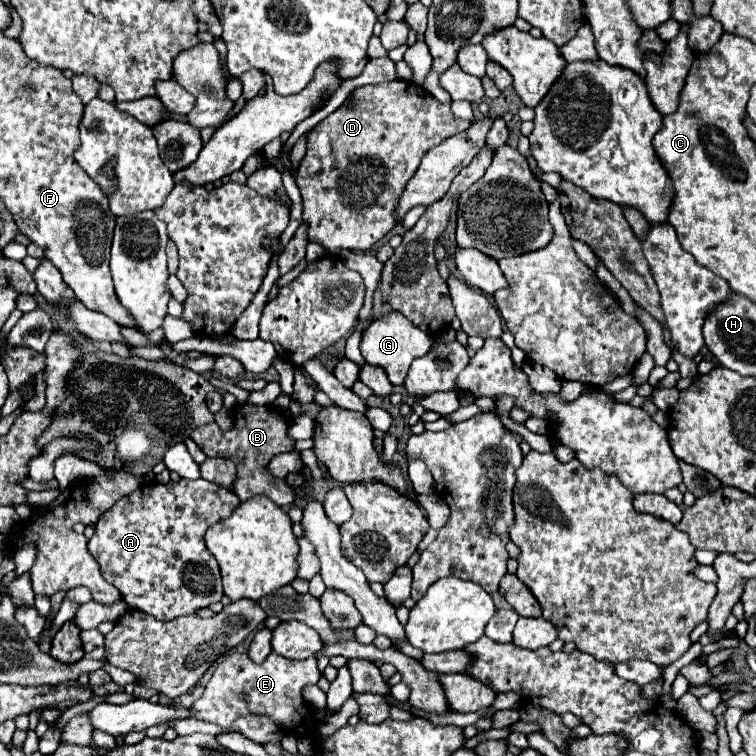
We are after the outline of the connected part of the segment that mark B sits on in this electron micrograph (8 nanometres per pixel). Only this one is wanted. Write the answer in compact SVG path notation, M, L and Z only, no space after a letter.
M241 404L233 408L235 428L229 432L223 432L215 422L199 426L191 432L191 438L199 444L199 448L207 456L223 456L231 458L237 466L237 480L233 484L233 492L239 496L241 502L253 498L253 496L269 496L277 506L289 506L295 498L293 488L279 478L273 478L267 472L269 460L283 452L293 451L293 440L287 436L289 422L279 416L279 410L275 406L251 406Z

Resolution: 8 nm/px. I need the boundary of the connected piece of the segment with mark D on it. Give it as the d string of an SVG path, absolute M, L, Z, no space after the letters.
M405 80L361 86L351 92L351 106L341 104L307 136L307 154L297 172L297 184L303 196L303 220L309 224L309 240L323 244L329 252L369 250L395 226L395 206L405 184L415 176L427 150L445 138L469 128L469 122L457 120L447 104L439 104L421 86Z

